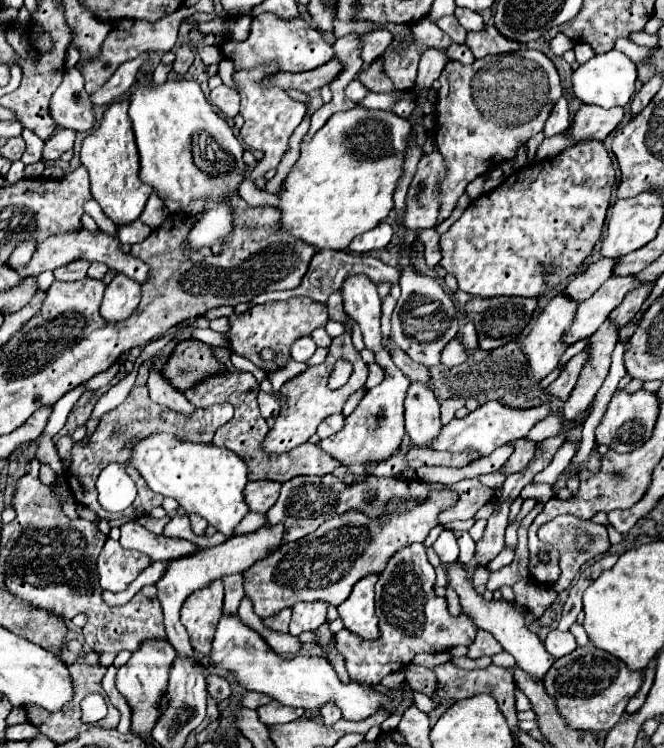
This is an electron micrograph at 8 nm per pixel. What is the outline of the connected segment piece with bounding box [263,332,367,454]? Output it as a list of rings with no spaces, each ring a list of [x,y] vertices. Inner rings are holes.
[[[345,332],[345,334],[337,336],[337,338],[333,338],[333,342],[331,342],[331,346],[329,346],[329,352],[327,352],[327,360],[325,360],[323,364],[319,364],[319,366],[309,366],[303,374],[291,378],[289,382],[285,382],[285,384],[281,386],[279,394],[287,398],[287,408],[277,414],[273,428],[271,428],[271,430],[267,432],[267,436],[265,436],[263,450],[265,450],[267,454],[283,454],[283,452],[289,452],[291,448],[295,448],[295,446],[307,442],[307,440],[317,432],[317,426],[319,426],[327,416],[339,414],[339,412],[343,410],[345,400],[347,400],[357,388],[361,388],[361,386],[365,384],[365,380],[367,380],[367,364],[361,360],[361,354],[359,354],[359,352],[355,350],[355,346],[351,344],[351,336]],[[341,358],[345,358],[345,360],[349,360],[349,362],[353,364],[353,374],[351,374],[349,382],[347,382],[343,388],[339,388],[339,390],[329,390],[327,378],[329,378],[329,374],[331,374],[331,370],[333,370],[333,364],[335,364],[337,360],[341,360]]]

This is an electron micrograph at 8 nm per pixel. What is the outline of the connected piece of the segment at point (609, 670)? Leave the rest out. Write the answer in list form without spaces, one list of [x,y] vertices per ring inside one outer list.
[[[589,642],[587,646],[579,646],[571,654],[557,658],[545,674],[543,686],[547,694],[555,698],[557,712],[569,728],[599,732],[611,730],[621,720],[629,698],[641,688],[641,672],[627,670],[619,658]]]

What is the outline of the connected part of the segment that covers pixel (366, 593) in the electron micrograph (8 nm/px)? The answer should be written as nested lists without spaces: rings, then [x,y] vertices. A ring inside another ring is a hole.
[[[377,574],[359,580],[351,596],[337,608],[345,628],[363,640],[377,640],[377,614],[375,614],[375,582]]]

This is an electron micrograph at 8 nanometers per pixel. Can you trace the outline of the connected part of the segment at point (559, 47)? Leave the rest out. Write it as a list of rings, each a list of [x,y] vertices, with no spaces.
[[[557,34],[557,36],[549,42],[549,48],[551,48],[551,52],[553,52],[553,54],[563,56],[567,50],[571,50],[571,48],[573,48],[573,42],[571,42],[565,34]]]

